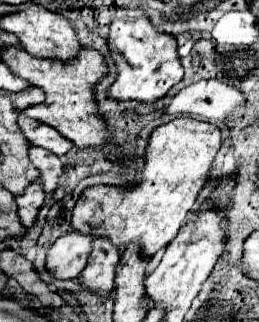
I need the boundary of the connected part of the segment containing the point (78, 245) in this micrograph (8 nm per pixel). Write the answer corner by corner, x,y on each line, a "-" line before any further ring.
70,230
68,234
60,236
48,250
46,270
58,280
78,278
78,274
86,266
88,254
92,250
92,242
94,236
78,234
76,230

